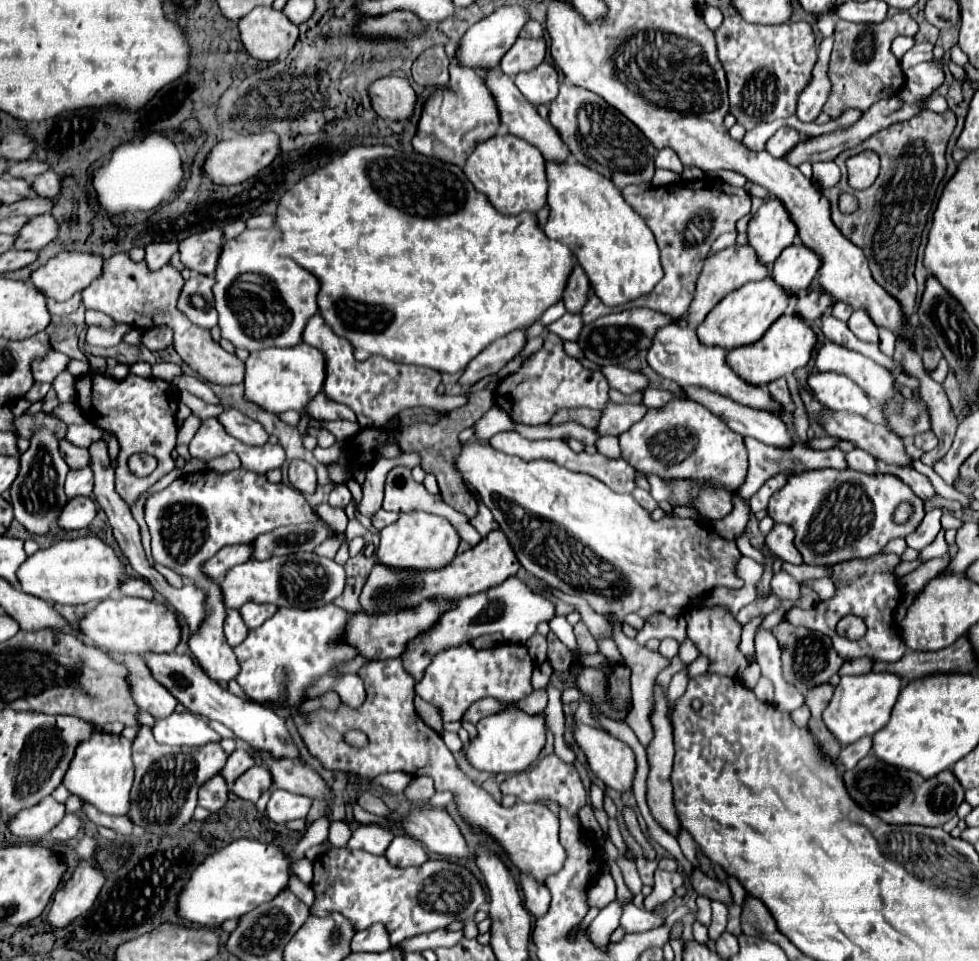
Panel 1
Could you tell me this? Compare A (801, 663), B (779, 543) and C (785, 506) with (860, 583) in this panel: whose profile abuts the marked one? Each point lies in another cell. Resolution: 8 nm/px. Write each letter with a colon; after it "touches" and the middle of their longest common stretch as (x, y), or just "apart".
A: touches (823, 635)
B: apart
C: touches (855, 558)

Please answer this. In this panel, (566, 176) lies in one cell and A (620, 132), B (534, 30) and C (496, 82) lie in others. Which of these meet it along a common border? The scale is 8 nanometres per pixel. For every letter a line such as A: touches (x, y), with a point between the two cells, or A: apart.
A: touches (597, 172)
B: apart
C: touches (557, 161)

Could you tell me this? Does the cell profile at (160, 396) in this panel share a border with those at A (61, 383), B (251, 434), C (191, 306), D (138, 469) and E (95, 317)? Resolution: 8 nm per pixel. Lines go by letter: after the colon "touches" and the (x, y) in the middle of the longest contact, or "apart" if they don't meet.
A: touches (75, 387)
B: apart
C: apart
D: touches (137, 453)
E: apart

